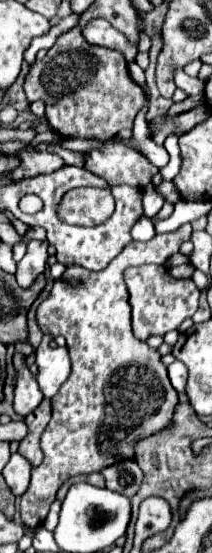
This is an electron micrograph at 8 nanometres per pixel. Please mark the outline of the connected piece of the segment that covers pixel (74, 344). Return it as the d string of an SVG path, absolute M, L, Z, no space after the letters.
M183 224L179 230L169 234L157 234L149 242L129 242L125 250L99 272L85 270L83 266L69 266L61 278L55 280L51 294L37 308L37 324L45 334L65 336L67 350L71 358L71 374L61 384L59 392L51 398L53 416L41 434L41 450L45 454L43 462L33 468L31 484L27 492L21 496L21 518L25 526L35 528L41 526L49 506L55 502L55 494L59 486L77 476L91 474L109 466L121 458L133 458L133 444L139 438L151 436L157 430L163 430L171 424L171 416L177 404L177 392L167 378L167 368L161 364L161 356L157 350L149 348L145 342L137 340L131 332L131 306L129 294L123 280L123 272L129 266L141 264L165 264L167 258L179 252L179 246L191 238L191 224Z

